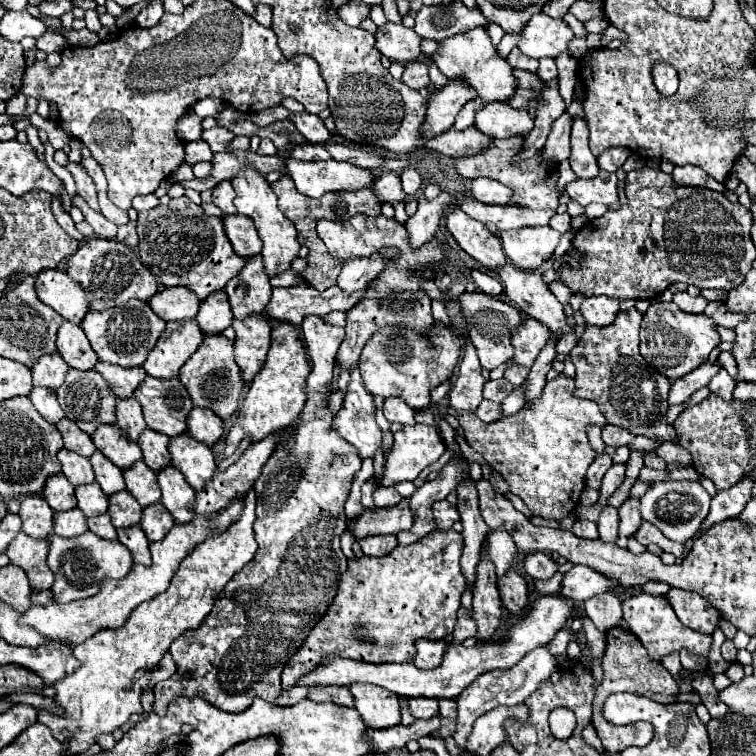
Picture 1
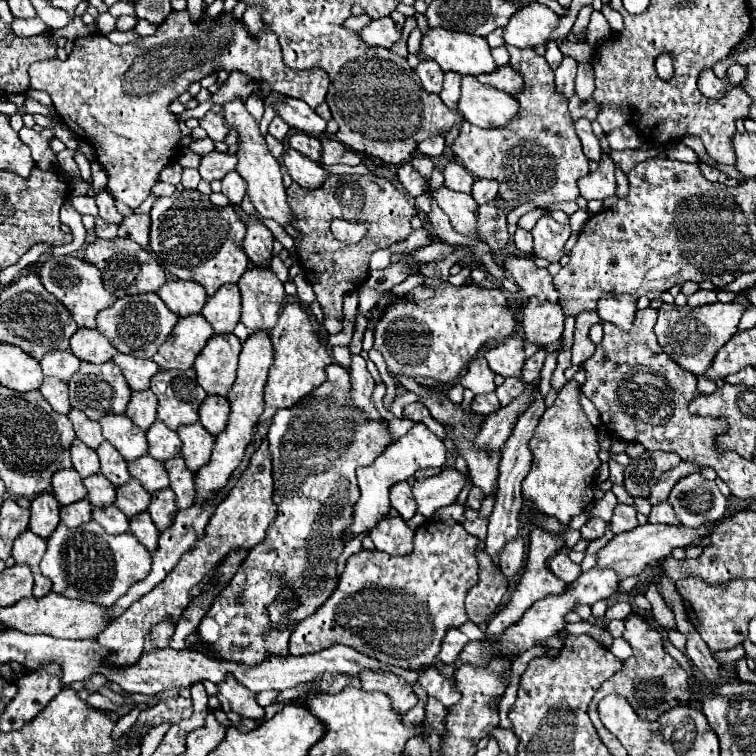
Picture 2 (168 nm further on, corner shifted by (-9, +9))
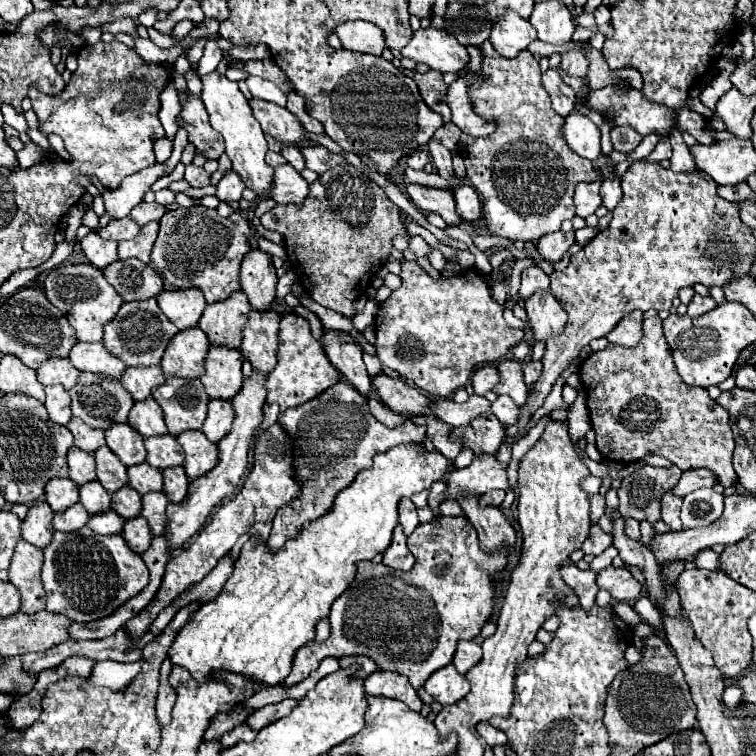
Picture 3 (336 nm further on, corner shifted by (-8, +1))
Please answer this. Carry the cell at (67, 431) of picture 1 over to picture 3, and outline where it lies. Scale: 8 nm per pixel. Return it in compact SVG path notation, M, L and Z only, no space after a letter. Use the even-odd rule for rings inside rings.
M71 418L71 422L67 424L67 428L73 432L75 438L75 446L85 450L85 452L95 452L99 446L105 444L105 436L103 430L95 430L89 428L83 420L79 418Z

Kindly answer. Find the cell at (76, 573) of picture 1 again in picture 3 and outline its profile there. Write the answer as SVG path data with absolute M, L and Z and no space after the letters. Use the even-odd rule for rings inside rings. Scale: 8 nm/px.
M87 526L69 534L55 532L51 544L43 552L45 564L41 580L47 592L47 612L59 612L73 622L103 618L149 584L145 562L127 548L127 542L119 534L99 536Z

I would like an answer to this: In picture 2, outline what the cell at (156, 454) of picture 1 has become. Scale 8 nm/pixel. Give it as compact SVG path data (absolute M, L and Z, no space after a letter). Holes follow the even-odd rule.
M156 420L150 430L148 430L148 444L150 444L150 454L160 460L160 462L166 462L174 456L180 454L180 448L182 448L182 442L178 438L178 434L174 430L170 430L168 426L160 424L160 420Z

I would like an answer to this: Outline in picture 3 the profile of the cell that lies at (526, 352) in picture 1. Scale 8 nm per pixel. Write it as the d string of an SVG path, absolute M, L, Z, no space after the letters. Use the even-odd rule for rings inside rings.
M551 290L529 296L525 300L525 312L535 340L549 340L559 336L567 322L567 314Z

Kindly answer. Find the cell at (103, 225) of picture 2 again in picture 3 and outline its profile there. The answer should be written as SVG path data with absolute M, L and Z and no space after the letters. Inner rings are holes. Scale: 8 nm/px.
M89 232L81 240L81 248L83 248L83 254L87 256L87 260L97 268L105 268L107 264L119 260L117 242L115 240L105 240L97 232Z

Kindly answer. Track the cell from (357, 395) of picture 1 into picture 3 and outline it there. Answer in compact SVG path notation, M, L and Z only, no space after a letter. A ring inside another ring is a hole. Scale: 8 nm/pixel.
M324 329L324 335L321 340L327 358L331 364L347 378L351 386L361 396L369 396L371 392L371 378L365 370L363 358L361 358L361 347L355 344L349 336L341 336L340 331Z

